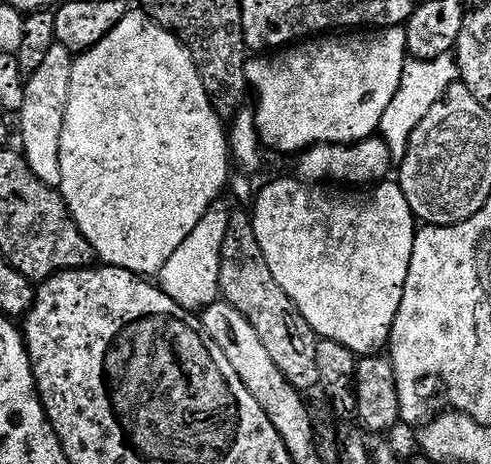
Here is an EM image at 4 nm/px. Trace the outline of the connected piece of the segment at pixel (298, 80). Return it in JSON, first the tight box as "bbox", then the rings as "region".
{"bbox":[245,26,406,153],"region":[[[404,26],[364,33],[325,33],[268,57],[250,58],[245,65],[245,82],[257,94],[255,118],[262,144],[300,153],[321,143],[360,143],[376,136],[406,66]]]}

